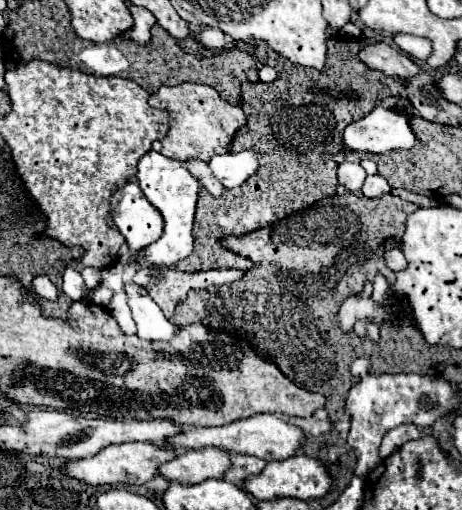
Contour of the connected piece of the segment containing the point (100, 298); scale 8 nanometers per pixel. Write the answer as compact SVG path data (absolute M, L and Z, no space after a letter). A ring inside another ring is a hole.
M100 284L100 287L96 291L92 291L88 295L88 301L96 303L96 305L102 305L102 307L108 307L110 301L112 301L112 289L106 289L104 285Z

